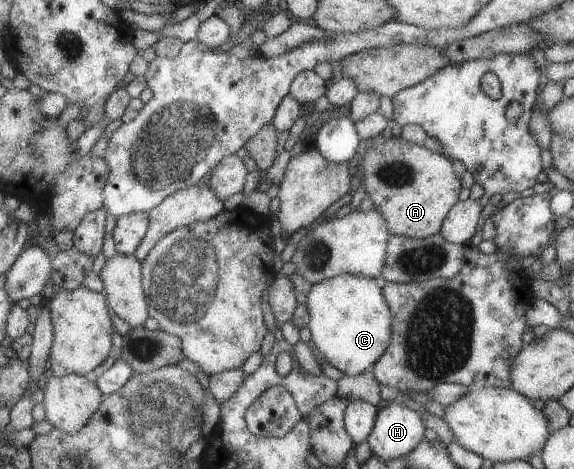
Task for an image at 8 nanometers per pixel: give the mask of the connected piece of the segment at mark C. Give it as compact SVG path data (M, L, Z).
M344 273L325 281L314 283L305 302L312 344L326 358L328 364L354 376L370 370L389 346L394 330L390 306L383 297L382 279Z

